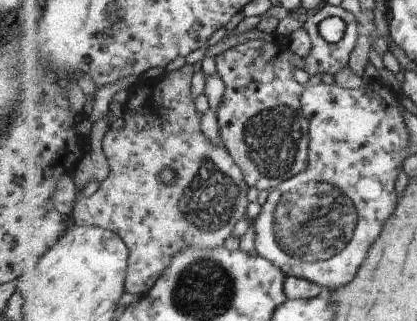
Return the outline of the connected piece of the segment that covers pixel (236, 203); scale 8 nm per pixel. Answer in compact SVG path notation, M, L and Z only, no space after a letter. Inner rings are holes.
M193 64L184 65L182 68L167 74L168 76L164 78L160 75L150 79L141 86L134 86L130 90L129 97L124 105L124 126L118 130L109 129L103 138L103 149L111 166L111 175L100 183L99 189L92 196L83 197L79 193L79 198L76 201L74 213L72 214L74 221L79 226L101 226L102 228L114 231L116 234L120 234L123 241L125 241L130 249L128 274L126 277L126 292L134 296L137 295L139 299L149 293L150 289L157 283L157 280L164 275L168 267L172 264L173 259L183 252L185 248L210 250L223 246L223 243L231 237L231 233L233 233L237 221L241 221L241 219L247 217L245 213L247 213L247 205L249 205L247 193L249 193L250 185L248 184L241 166L225 146L217 147L217 145L213 145L213 141L211 141L211 139L203 133L203 129L201 129L203 113L197 111L195 99L193 98L193 93L191 93L191 81L193 81L194 74ZM165 169L170 169L175 173L173 182L165 183L165 181L161 181L161 171L165 171Z

